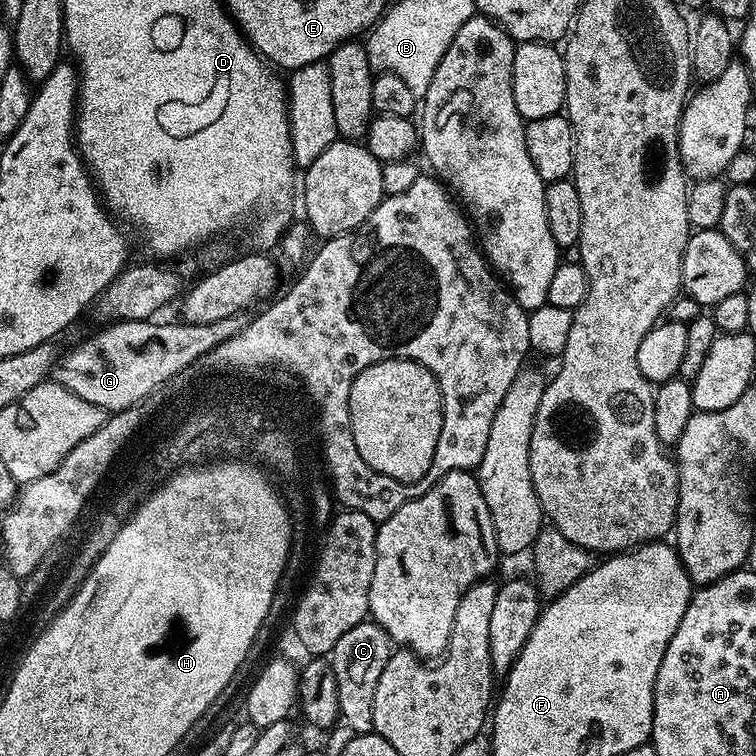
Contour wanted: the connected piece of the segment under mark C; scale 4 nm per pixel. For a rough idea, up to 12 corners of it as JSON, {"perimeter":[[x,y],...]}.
{"perimeter":[[365,620],[338,638],[328,661],[341,721],[373,728],[374,693],[392,653]]}

